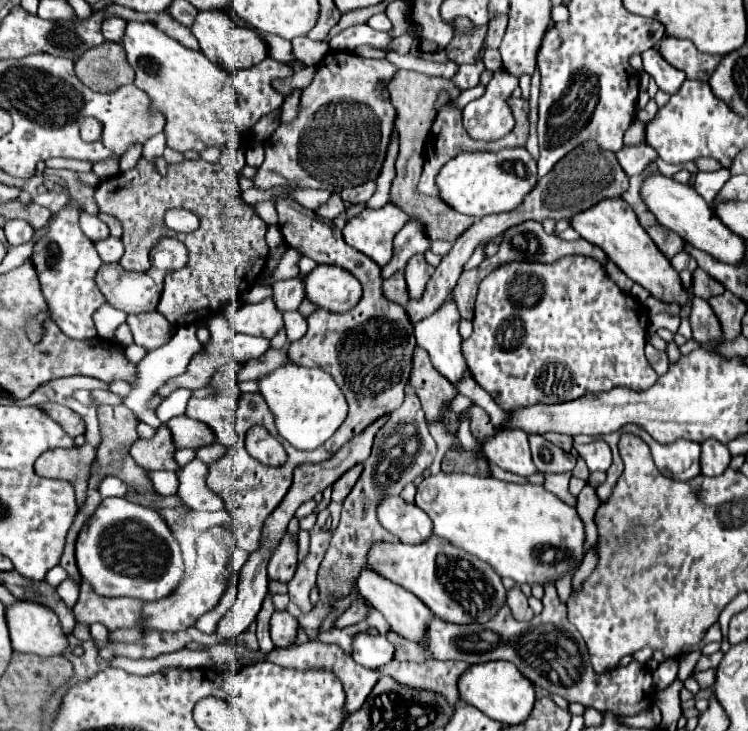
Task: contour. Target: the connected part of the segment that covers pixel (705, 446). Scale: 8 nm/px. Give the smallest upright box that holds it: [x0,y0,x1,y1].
[700,439,732,477]

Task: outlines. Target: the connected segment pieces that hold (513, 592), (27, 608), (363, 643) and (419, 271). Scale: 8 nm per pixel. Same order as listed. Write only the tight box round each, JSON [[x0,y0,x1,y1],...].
[[506,587,534,621],[6,601,68,657],[352,633,394,669],[406,255,434,299]]

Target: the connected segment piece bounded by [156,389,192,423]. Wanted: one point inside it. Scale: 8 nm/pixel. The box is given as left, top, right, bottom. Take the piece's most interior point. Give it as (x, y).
(175, 404)

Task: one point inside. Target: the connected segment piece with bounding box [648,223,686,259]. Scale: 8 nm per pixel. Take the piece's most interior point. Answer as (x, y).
(668, 243)

